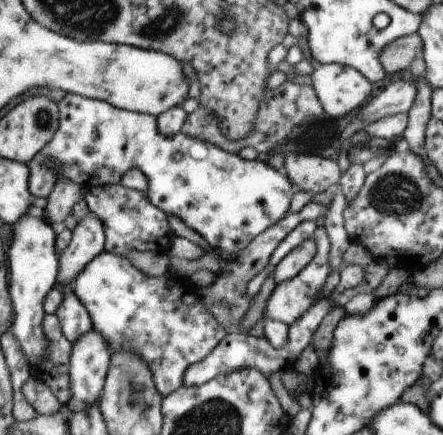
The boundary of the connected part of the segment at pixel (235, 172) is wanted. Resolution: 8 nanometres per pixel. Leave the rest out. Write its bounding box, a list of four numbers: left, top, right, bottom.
[26,93,292,255]

